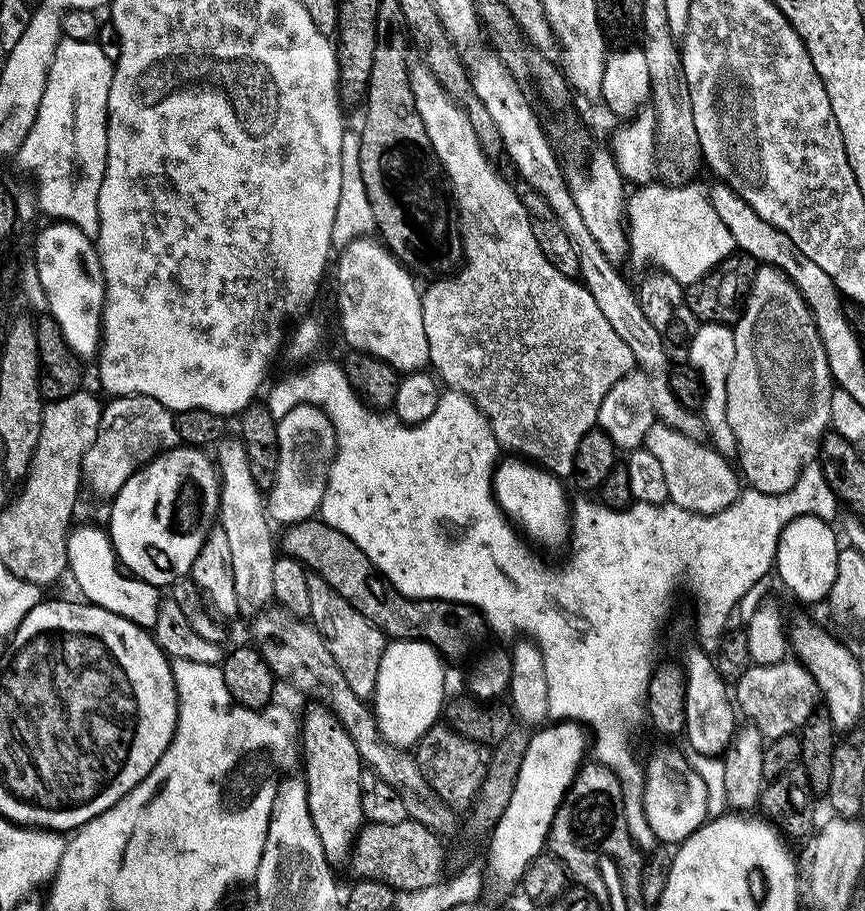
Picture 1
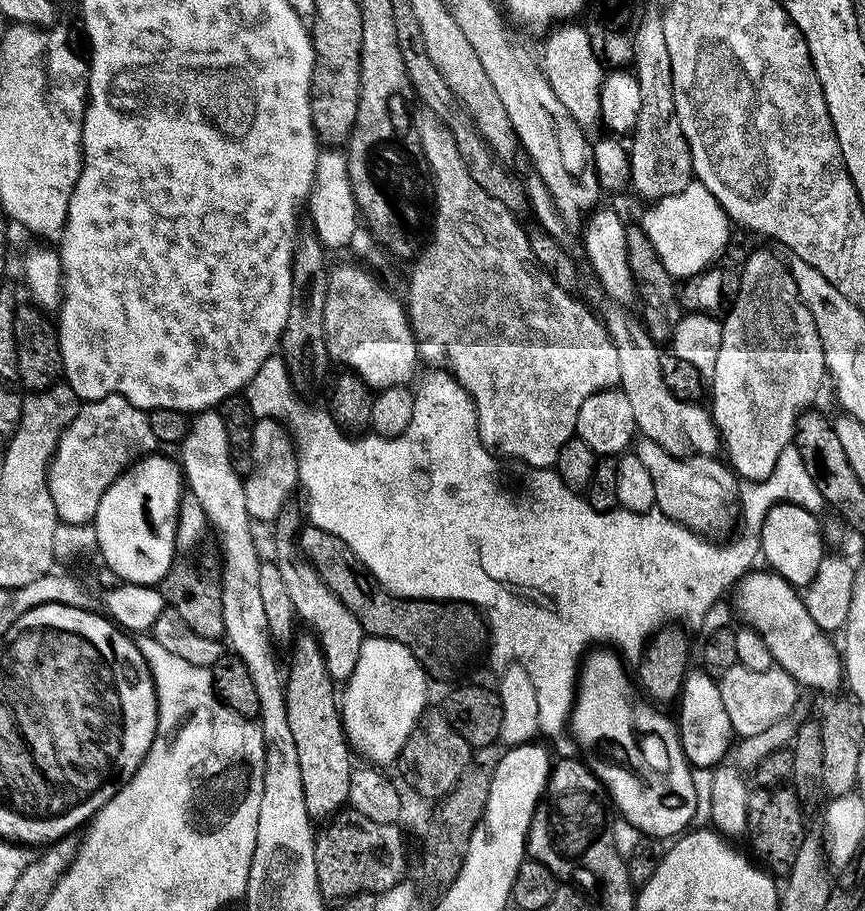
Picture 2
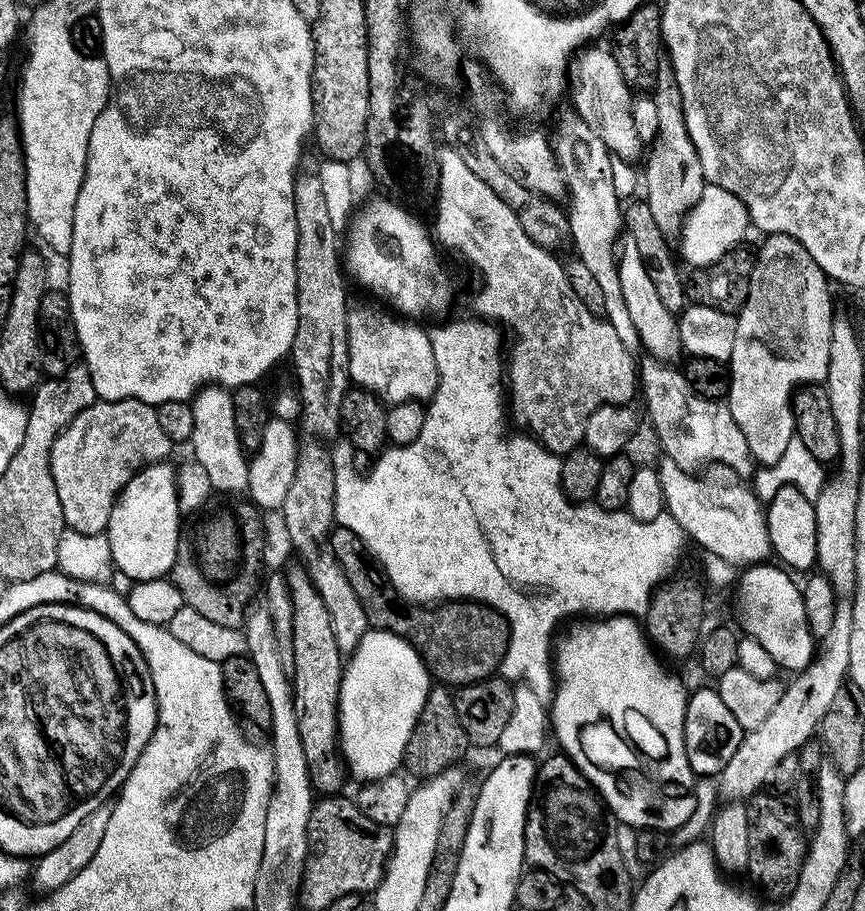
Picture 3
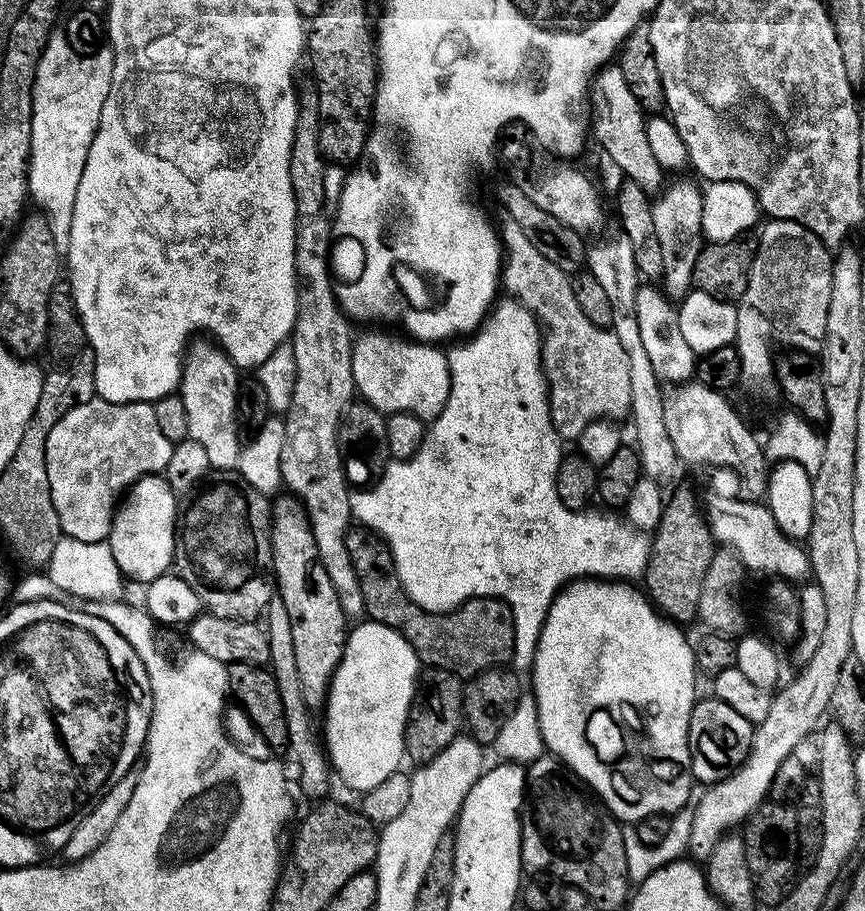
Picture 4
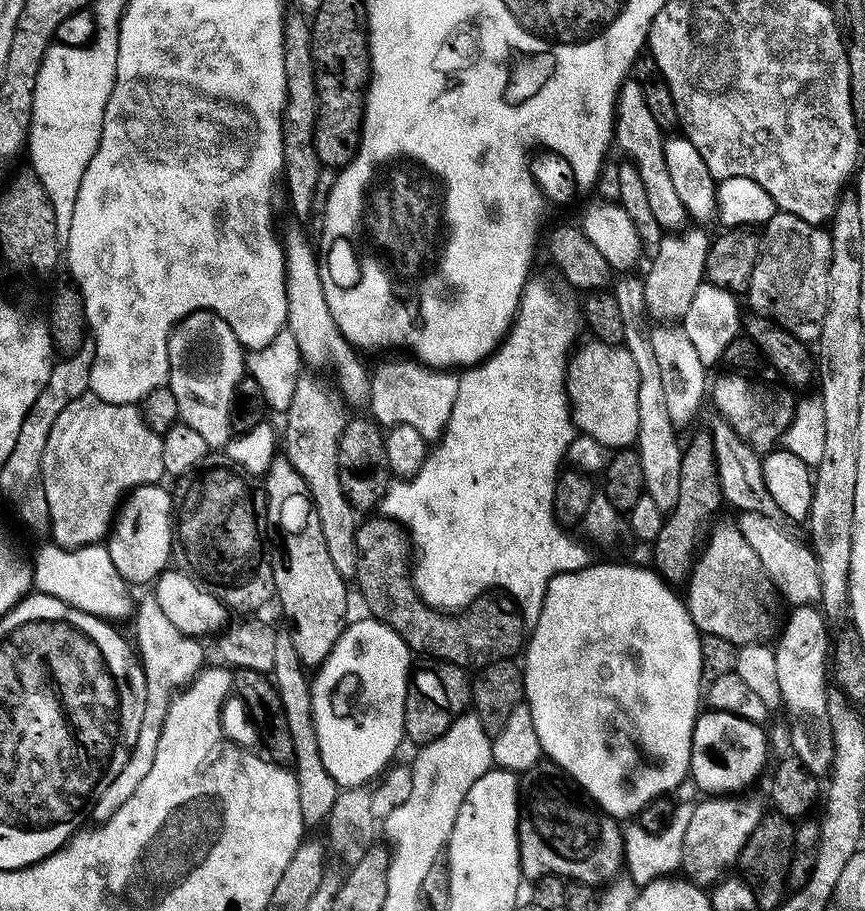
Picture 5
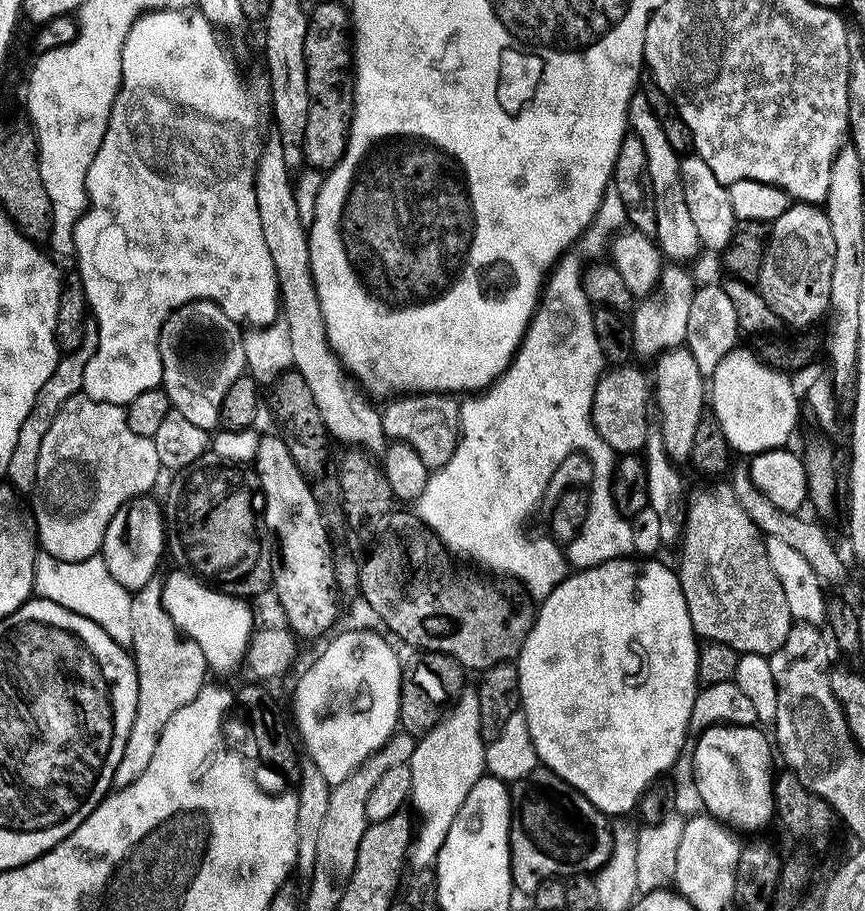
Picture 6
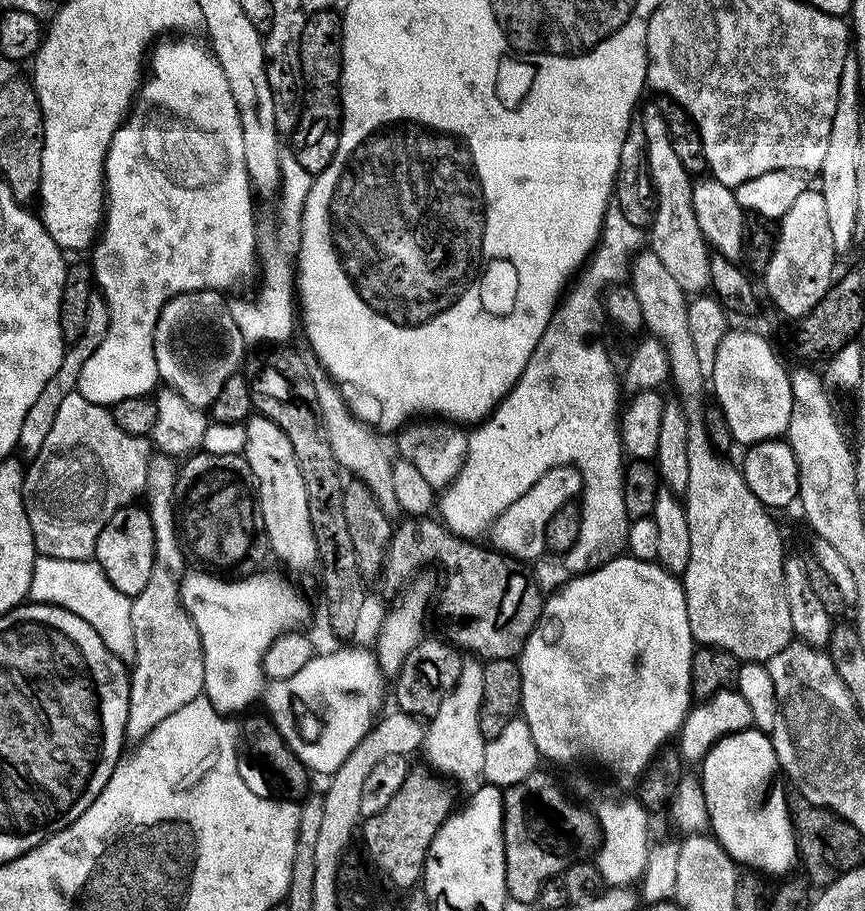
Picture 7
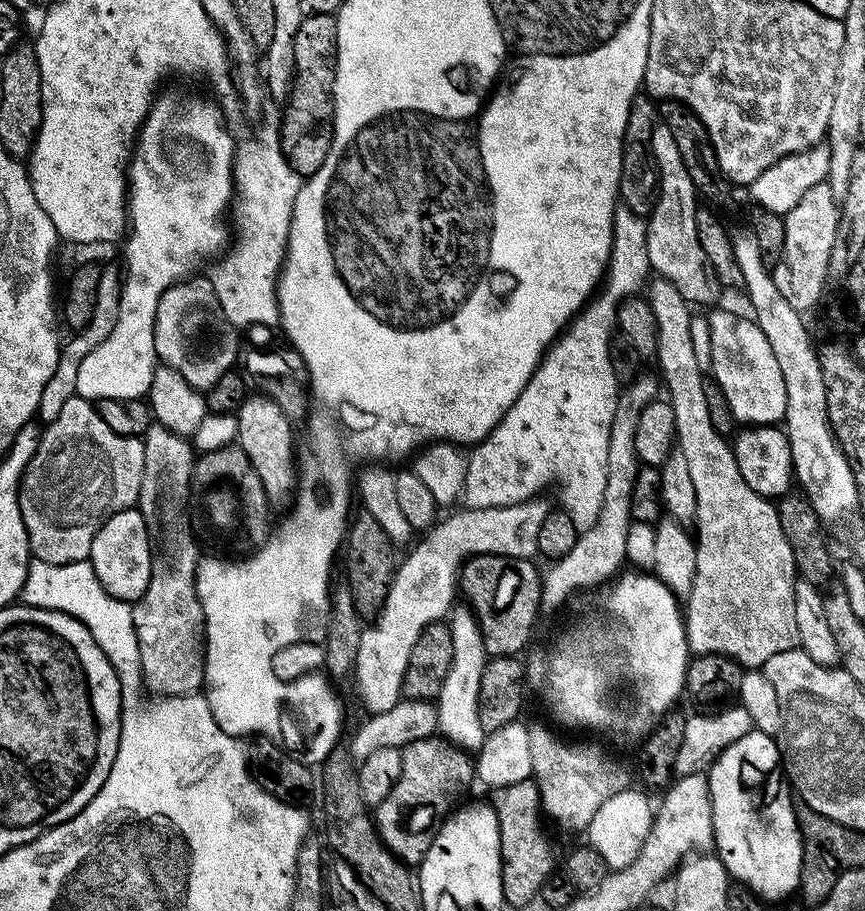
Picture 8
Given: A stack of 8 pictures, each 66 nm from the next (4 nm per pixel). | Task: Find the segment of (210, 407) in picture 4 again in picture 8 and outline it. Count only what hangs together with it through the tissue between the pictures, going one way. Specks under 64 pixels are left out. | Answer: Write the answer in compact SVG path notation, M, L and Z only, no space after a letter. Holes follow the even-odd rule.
M200 275L177 281L163 292L151 336L159 361L180 372L192 388L204 392L235 367L239 359L240 334L226 318L211 277Z

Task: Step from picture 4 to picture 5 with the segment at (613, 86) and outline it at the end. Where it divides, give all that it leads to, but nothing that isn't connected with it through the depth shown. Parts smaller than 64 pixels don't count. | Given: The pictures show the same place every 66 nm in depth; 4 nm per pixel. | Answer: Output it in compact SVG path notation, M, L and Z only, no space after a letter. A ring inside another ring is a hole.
M629 78L620 86L616 98L616 127L614 129L614 144L625 152L630 161L642 176L646 186L646 199L650 202L650 210L654 210L654 218L658 218L661 229L680 230L685 227L686 213L677 191L674 190L673 181L669 171L666 170L666 157L663 154L665 137L658 122L650 115L646 106L646 98L642 94L640 81Z

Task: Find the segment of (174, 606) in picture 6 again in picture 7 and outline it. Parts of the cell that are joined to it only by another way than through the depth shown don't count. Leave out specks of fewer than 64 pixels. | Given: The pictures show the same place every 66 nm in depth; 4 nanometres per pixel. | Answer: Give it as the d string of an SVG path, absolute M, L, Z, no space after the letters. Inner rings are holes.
M200 566L184 573L180 601L202 642L203 695L219 712L231 714L250 707L264 692L264 655L268 647L283 632L305 627L308 604L296 593L295 586L287 580L289 577L284 576L261 570L243 578L221 578Z

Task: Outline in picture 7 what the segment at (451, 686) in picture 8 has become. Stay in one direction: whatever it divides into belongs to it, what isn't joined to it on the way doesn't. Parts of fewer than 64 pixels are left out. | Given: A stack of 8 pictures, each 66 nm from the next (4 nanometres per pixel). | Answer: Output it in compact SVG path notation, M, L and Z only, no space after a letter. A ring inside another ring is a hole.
M470 658L465 661L462 674L454 690L442 700L438 714L431 717L425 729L423 755L437 769L454 778L468 792L481 781L485 768L485 746L487 741L481 734L481 704L483 695L484 667L481 661Z

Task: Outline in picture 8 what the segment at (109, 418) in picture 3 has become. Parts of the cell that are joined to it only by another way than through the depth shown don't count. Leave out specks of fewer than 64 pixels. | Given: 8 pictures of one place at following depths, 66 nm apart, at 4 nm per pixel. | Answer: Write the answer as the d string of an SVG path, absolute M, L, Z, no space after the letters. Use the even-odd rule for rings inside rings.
M71 396L58 418L43 429L38 450L22 474L18 504L29 534L29 550L35 559L51 564L73 564L88 560L98 530L114 514L131 508L139 501L144 465L144 441L139 436L114 434L98 414L96 404L83 396Z

